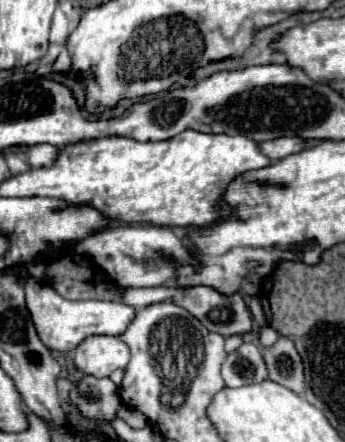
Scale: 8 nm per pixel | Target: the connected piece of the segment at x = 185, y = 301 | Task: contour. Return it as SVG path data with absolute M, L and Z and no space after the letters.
M196 285L196 287L152 287L152 289L124 289L122 293L122 303L128 303L132 307L148 307L152 303L162 303L162 301L172 301L180 307L184 307L188 313L192 313L196 319L200 319L200 323L204 323L204 327L208 327L210 331L230 337L230 335L244 335L252 329L252 315L242 299L240 293L236 295L220 295L214 287L204 287L204 285Z

